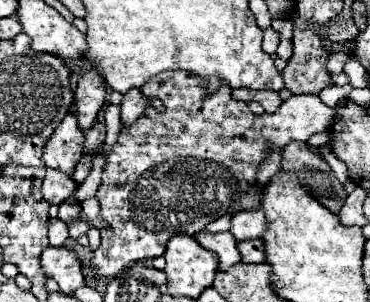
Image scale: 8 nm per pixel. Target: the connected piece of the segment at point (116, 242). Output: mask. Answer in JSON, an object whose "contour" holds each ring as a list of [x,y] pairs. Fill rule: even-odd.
{"contour":[[[172,69],[140,87],[146,97],[158,97],[164,103],[164,111],[160,113],[148,107],[132,125],[122,127],[116,145],[106,155],[96,199],[100,203],[100,217],[110,225],[110,231],[100,231],[102,241],[92,251],[90,263],[98,275],[116,277],[120,269],[140,259],[164,255],[166,241],[178,233],[194,235],[222,215],[258,209],[262,205],[262,187],[254,179],[264,159],[290,141],[308,141],[312,133],[328,131],[336,113],[336,109],[324,105],[318,95],[292,95],[276,113],[256,115],[244,101],[232,99],[230,89],[218,89],[218,93],[206,95],[204,85],[200,77],[184,69]]]}

